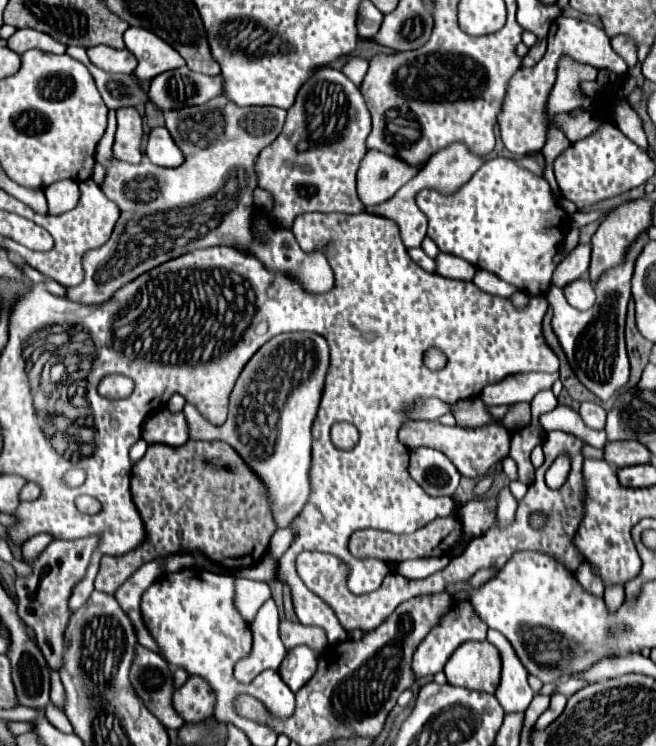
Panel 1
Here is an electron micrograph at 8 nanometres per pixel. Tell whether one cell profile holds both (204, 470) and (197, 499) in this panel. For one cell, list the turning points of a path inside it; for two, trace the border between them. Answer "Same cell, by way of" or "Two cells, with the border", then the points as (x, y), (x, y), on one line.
Same cell, by way of (203, 485)

